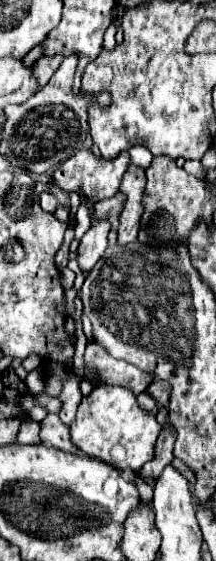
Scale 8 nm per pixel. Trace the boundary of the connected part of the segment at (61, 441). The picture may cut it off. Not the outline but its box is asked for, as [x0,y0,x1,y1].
[40,413,78,453]

